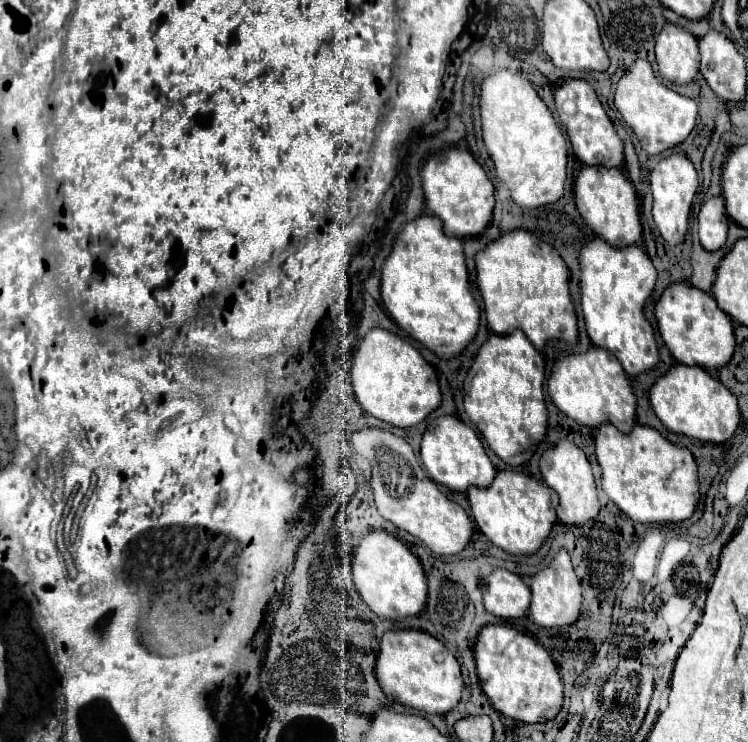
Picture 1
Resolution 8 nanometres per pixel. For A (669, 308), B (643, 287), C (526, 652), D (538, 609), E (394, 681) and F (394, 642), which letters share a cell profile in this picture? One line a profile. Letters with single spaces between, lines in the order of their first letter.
A
B
C
D
E F

